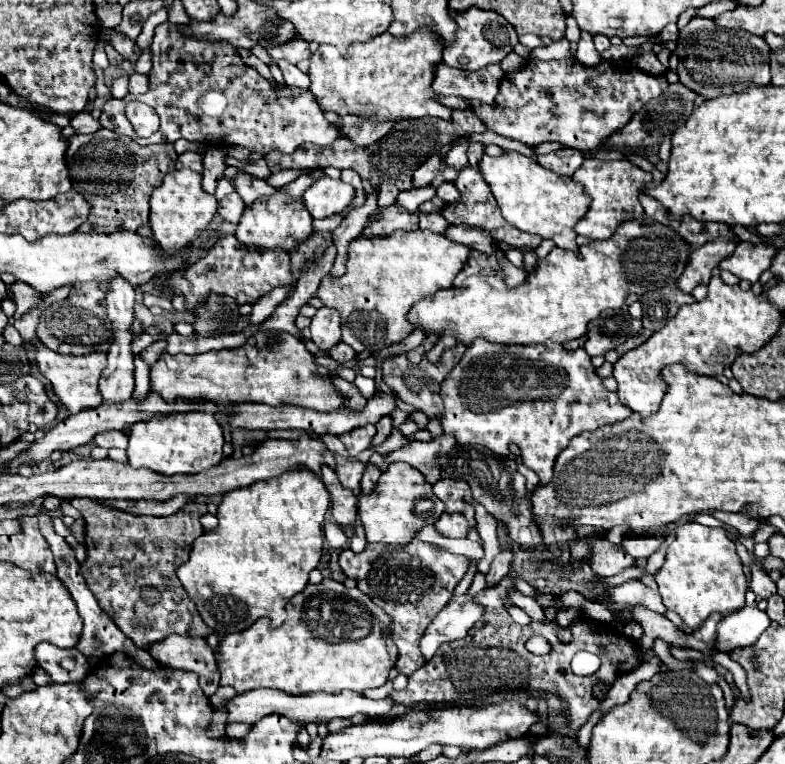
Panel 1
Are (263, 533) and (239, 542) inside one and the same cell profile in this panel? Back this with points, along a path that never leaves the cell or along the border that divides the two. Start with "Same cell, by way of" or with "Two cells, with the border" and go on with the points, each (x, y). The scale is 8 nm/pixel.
Same cell, by way of (239, 529)

